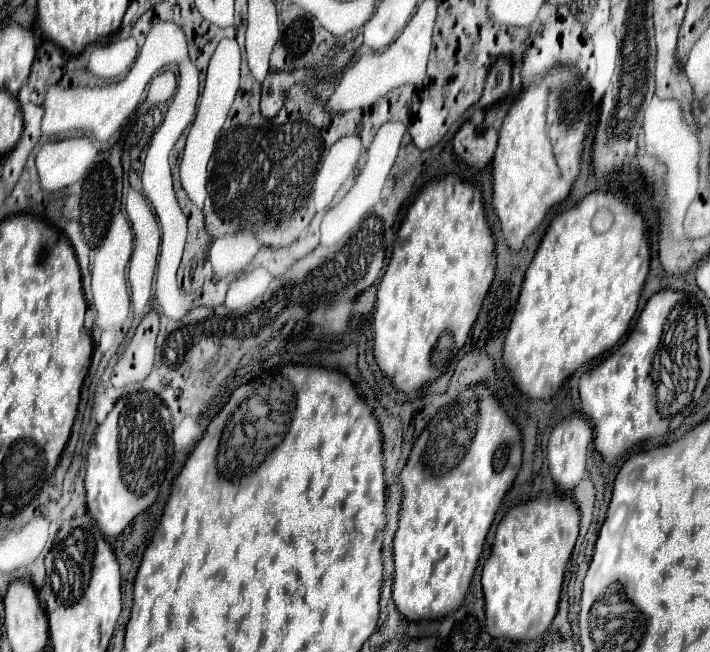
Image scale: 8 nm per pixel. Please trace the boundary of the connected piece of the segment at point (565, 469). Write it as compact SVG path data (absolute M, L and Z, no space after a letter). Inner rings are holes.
M575 414L555 426L549 438L549 470L563 494L571 496L585 476L587 452L593 442L593 428L585 416Z

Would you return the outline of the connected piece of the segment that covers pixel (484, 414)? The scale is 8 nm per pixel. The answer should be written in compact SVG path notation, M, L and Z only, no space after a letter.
M487 392L487 396L479 400L479 432L475 432L475 440L471 440L471 448L467 448L467 456L463 456L463 464L459 464L459 468L451 468L447 476L427 476L427 472L419 468L419 456L411 452L399 476L403 484L403 504L401 504L399 528L393 540L393 558L395 558L393 600L401 616L405 616L407 620L435 620L435 618L445 618L447 614L455 612L455 608L463 606L487 532L519 468L521 468L519 428L507 416L503 406L491 392Z

